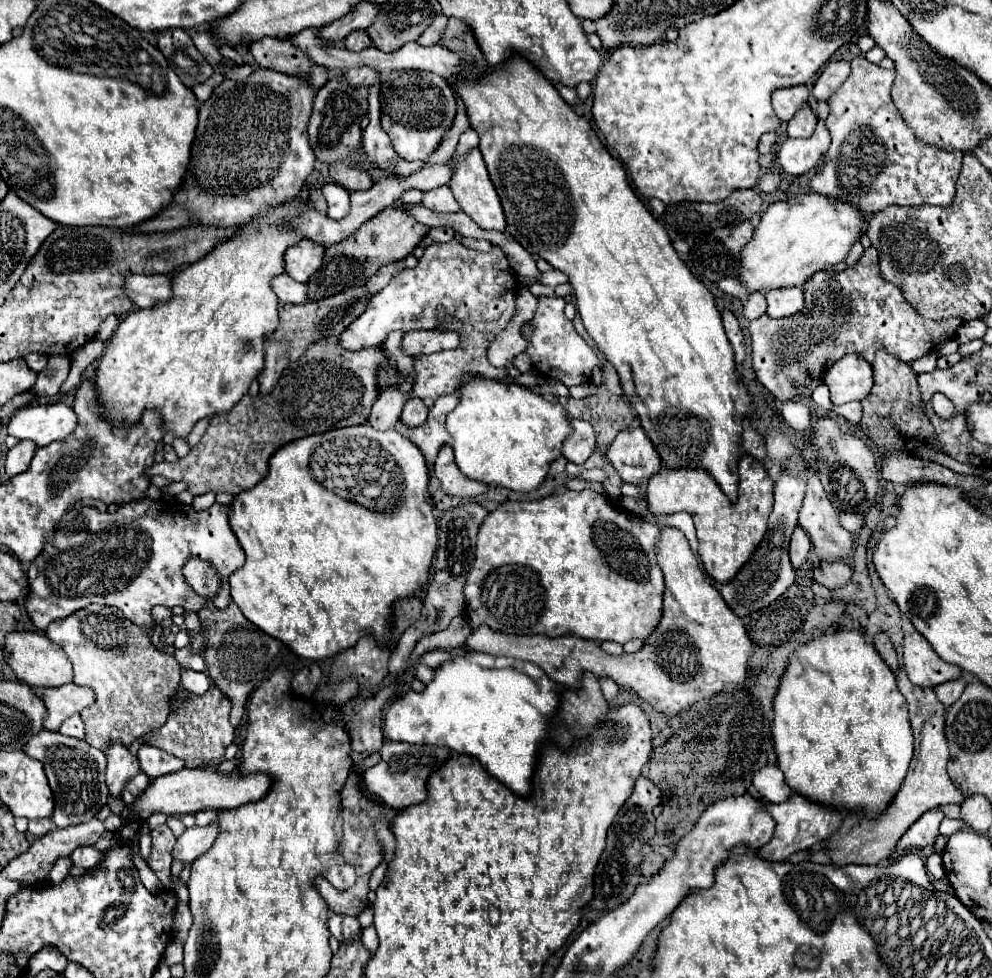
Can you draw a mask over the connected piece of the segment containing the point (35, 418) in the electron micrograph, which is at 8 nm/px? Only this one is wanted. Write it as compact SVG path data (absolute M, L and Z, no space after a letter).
M51 403L51 405L31 405L19 409L11 421L7 423L9 435L17 439L31 439L37 441L39 447L49 445L53 441L65 439L73 433L77 415L65 403Z

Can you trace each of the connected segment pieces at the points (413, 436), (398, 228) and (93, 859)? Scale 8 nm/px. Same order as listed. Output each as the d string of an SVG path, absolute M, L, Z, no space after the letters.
M451 393L451 395L443 395L441 397L443 403L435 403L435 407L431 409L429 413L429 419L415 427L415 429L407 429L405 425L399 425L399 433L403 433L407 439L411 439L425 455L427 459L427 465L429 465L429 471L431 471L431 465L439 453L439 449L451 441L447 429L445 429L445 415L449 411L455 409L455 405L459 403L459 393Z
M383 209L373 219L365 221L357 233L347 237L347 241L341 241L339 245L331 245L325 249L323 265L313 273L311 281L307 281L309 301L331 297L355 285L365 285L367 279L379 271L379 267L411 255L411 251L421 243L427 231L429 227L417 223L405 209Z
M79 847L73 851L71 859L75 867L83 867L83 869L93 869L101 859L103 859L103 851L95 849L95 847Z

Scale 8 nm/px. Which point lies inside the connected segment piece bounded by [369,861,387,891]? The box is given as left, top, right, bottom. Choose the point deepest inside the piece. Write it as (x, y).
(378, 873)

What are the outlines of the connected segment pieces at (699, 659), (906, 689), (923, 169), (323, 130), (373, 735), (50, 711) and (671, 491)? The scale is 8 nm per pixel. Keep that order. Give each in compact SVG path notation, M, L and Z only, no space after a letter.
M665 527L661 531L659 545L657 545L657 559L659 559L659 567L663 569L663 575L665 575L663 617L661 617L657 629L651 633L651 637L647 637L643 641L645 645L637 653L631 653L631 655L623 653L623 655L613 657L613 655L607 655L595 641L587 641L587 639L579 639L579 637L571 637L571 635L557 637L557 639L551 639L547 635L531 635L531 637L503 635L503 633L493 633L493 629L489 629L487 625L483 625L481 629L477 629L475 633L471 633L467 637L467 647L471 651L481 651L481 653L489 653L489 655L507 655L513 659L531 661L531 663L539 665L547 673L549 679L553 679L555 683L561 683L569 689L581 689L581 677L585 673L593 673L599 679L601 677L613 679L619 687L623 687L625 691L647 701L655 711L659 711L663 715L675 717L683 711L689 711L695 703L709 699L709 697L717 695L719 691L723 691L725 685L743 683L747 679L749 657L753 655L753 643L747 635L743 619L729 609L729 605L723 601L723 597L719 597L719 591L715 589L715 585L711 585L707 581L707 575L701 571L697 557L691 553L689 543L679 529Z
M899 667L899 691L907 699L909 705L909 719L911 719L911 731L913 731L913 745L915 745L915 755L911 759L907 777L895 795L895 801L889 805L889 809L875 817L875 819L863 819L863 813L847 813L843 817L841 827L827 839L825 849L831 855L831 865L833 867L843 867L851 863L859 865L877 865L879 861L891 857L895 851L897 841L903 837L905 829L917 821L917 817L923 815L923 811L929 811L933 807L945 805L945 803L955 803L961 805L965 801L963 793L951 783L947 775L947 759L949 759L949 747L947 739L943 733L943 723L945 723L945 707L939 703L935 697L933 689L923 689L917 685L911 685L905 669Z
M863 55L851 61L851 73L847 81L829 99L831 113L825 119L825 125L831 133L831 147L823 157L823 167L809 181L811 193L835 197L847 201L849 205L857 205L859 211L865 215L865 221L869 221L875 213L889 205L949 205L955 197L955 181L961 171L963 153L927 145L915 137L909 125L905 125L889 95L893 79L893 69L881 69L875 63L869 63Z
M331 77L315 95L313 113L309 119L309 145L321 163L353 161L357 167L367 161L361 151L361 117L367 115L367 89L353 89L341 77Z
M402 676L397 677L375 697L353 697L341 707L341 719L351 737L353 751L375 753L381 749L383 745L381 709L392 697L401 678Z
M67 683L55 689L53 687L33 687L33 693L41 697L47 707L47 717L43 721L47 731L57 731L67 717L81 713L85 707L89 707L95 701L93 689L79 687L75 683Z
M743 455L739 461L739 501L735 505L703 469L663 467L649 479L645 497L649 511L655 515L671 515L679 511L691 513L699 541L699 557L707 575L713 581L731 581L731 577L735 577L735 573L739 573L739 569L751 559L759 541L763 541L767 519L773 509L773 481L757 459Z

